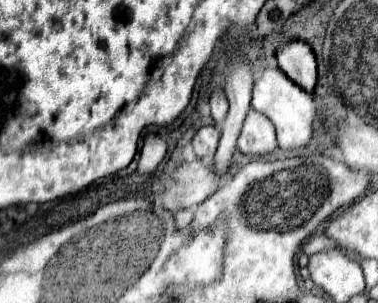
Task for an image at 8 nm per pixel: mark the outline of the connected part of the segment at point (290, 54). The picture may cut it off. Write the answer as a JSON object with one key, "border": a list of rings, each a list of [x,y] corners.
{"border":[[[292,41],[284,49],[278,51],[278,65],[280,69],[298,83],[304,91],[314,93],[316,87],[316,57],[308,43]]]}

